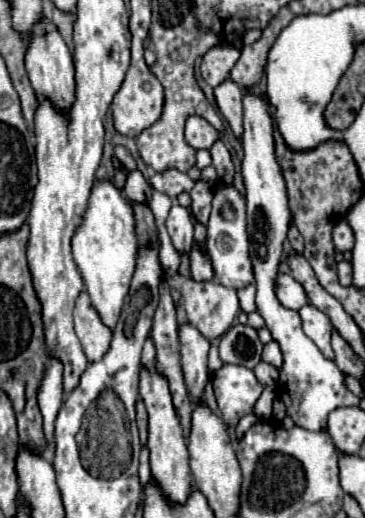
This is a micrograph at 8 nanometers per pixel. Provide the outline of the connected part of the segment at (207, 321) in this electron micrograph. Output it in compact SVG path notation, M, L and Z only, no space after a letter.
M180 272L166 278L166 282L170 284L170 288L174 288L174 290L178 290L182 294L184 308L186 308L186 314L188 314L188 322L196 330L200 330L200 334L206 336L208 340L220 338L230 328L236 314L240 312L240 304L238 304L238 296L236 296L234 288L226 288L226 286L214 282L214 280L196 282L190 276L182 276Z

